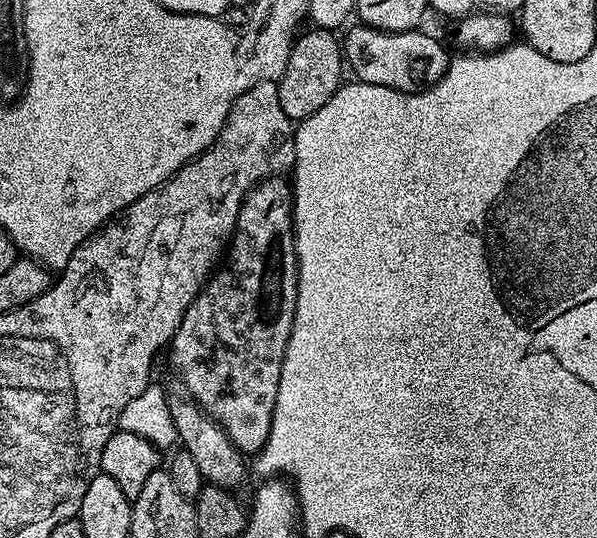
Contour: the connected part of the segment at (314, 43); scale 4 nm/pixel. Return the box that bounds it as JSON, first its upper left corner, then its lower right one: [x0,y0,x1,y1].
[279,28,345,122]

